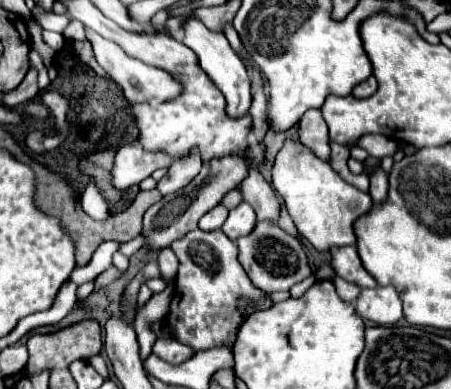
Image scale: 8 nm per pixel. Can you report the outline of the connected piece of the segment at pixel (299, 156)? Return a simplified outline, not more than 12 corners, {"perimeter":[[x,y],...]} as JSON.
{"perimeter":[[297,138],[273,164],[299,234],[317,250],[355,244],[373,206]]}

